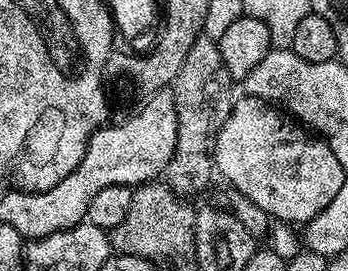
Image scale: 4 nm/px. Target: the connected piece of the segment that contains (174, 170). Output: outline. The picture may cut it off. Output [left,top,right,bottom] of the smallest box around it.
[166,37,234,197]

